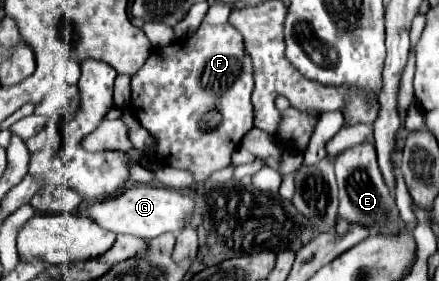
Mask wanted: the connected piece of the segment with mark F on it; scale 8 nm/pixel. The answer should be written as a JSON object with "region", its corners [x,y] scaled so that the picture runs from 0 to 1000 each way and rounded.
{"region":[[[458,85],[453,107],[421,135],[421,142],[403,142],[390,149],[376,171],[353,171],[344,185],[344,199],[335,206],[335,221],[298,270],[298,391],[308,406],[308,420],[317,427],[317,441],[326,456],[339,463],[339,477],[358,498],[358,562],[371,584],[385,584],[394,598],[417,598],[417,605],[435,605],[444,626],[444,648],[467,648],[476,619],[485,619],[490,605],[503,605],[513,591],[526,584],[526,548],[531,534],[549,512],[549,491],[576,456],[576,370],[572,370],[572,327],[576,327],[576,235],[572,235],[572,206],[563,206],[563,185],[554,178],[554,128],[526,93],[526,85],[499,85],[499,93],[476,93],[476,85]]]}

